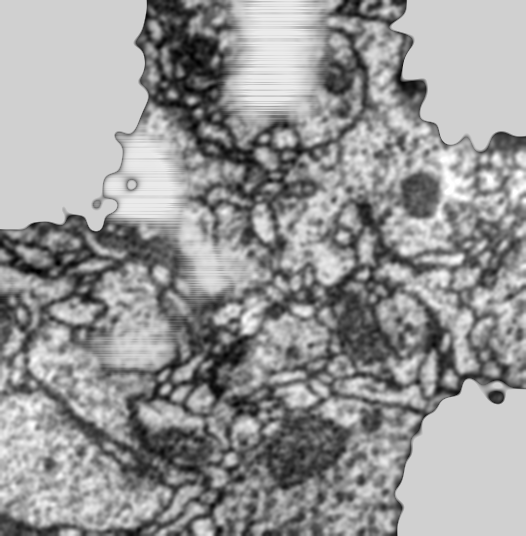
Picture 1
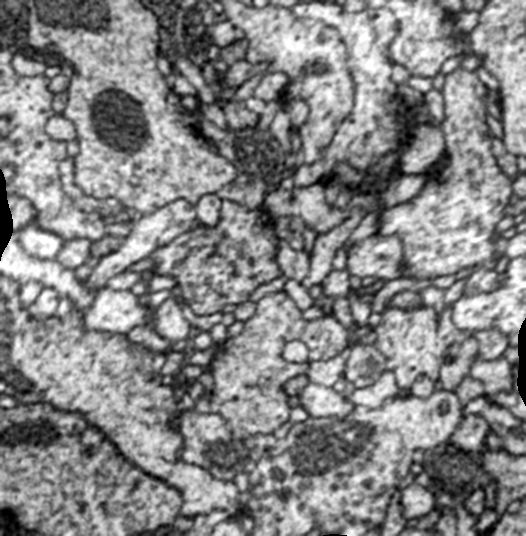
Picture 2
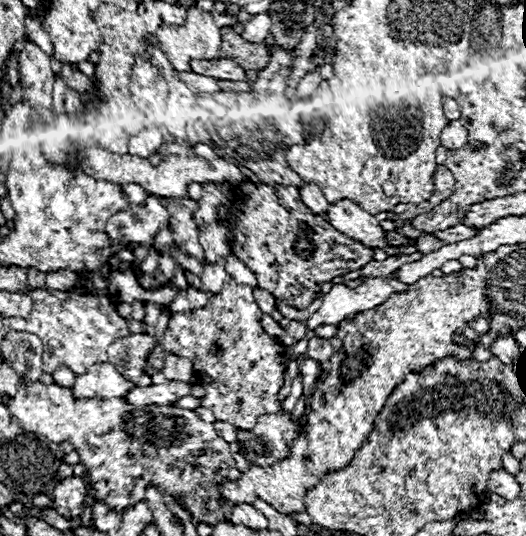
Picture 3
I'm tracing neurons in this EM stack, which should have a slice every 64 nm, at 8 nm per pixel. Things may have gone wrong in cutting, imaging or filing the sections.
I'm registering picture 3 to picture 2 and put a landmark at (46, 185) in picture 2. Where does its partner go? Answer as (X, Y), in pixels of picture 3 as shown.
(467, 192)

